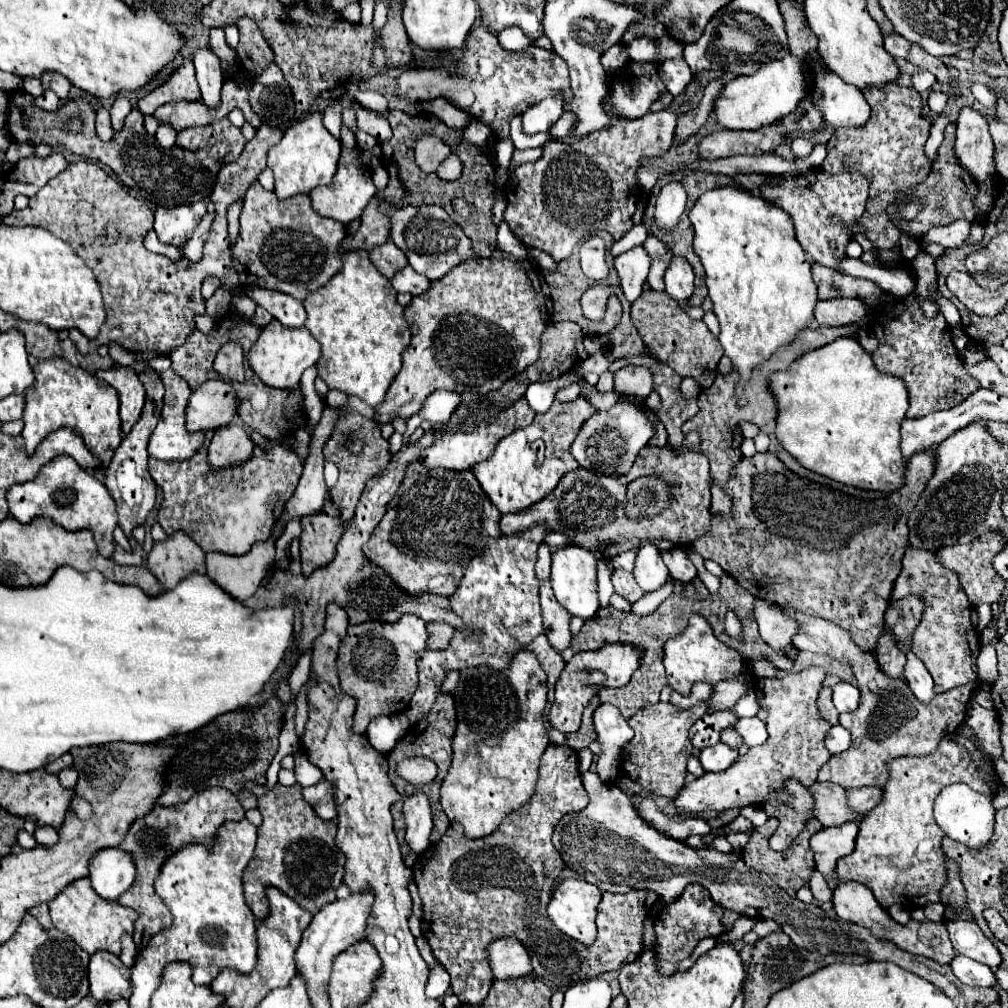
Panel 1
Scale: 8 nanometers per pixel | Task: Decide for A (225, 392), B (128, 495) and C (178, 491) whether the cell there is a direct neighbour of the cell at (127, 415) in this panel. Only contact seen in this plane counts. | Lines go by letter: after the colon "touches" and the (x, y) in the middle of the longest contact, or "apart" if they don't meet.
A: apart
B: touches (142, 406)
C: apart

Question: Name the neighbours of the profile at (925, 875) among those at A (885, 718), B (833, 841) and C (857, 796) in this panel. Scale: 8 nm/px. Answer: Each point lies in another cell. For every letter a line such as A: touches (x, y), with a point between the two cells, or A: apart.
A: touches (916, 756)
B: touches (852, 850)
C: touches (879, 803)

